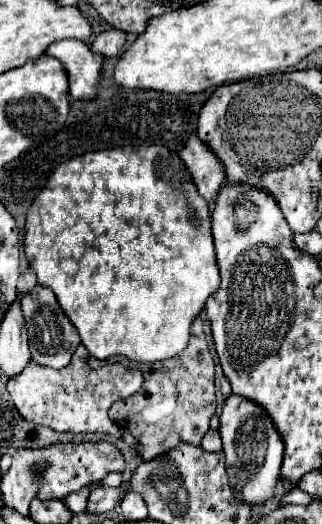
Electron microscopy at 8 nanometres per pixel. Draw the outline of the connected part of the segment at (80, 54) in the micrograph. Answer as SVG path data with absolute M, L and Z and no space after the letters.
M62 39L50 45L48 53L64 63L70 79L70 95L74 99L92 101L98 95L104 57L88 49L86 43L74 39Z

